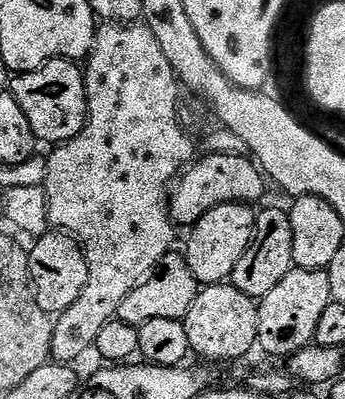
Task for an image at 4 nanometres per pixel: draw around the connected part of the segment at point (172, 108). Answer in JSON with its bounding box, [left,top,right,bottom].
[43,24,198,364]

